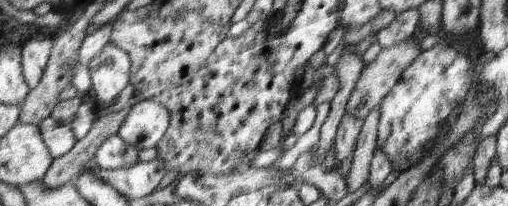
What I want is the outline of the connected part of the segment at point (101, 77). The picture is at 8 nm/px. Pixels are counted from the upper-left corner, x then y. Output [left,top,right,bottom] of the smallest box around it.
[87,41,129,107]

